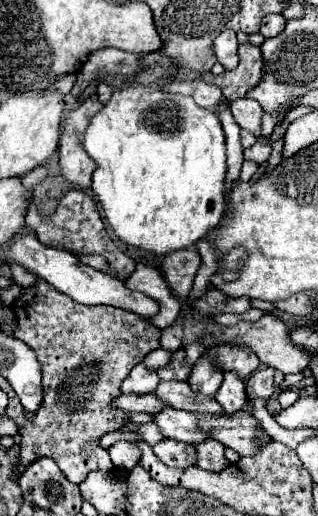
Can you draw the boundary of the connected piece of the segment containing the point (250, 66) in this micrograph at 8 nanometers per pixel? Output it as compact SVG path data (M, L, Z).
M242 43L238 47L238 53L240 53L240 65L236 69L224 71L220 75L202 73L202 79L210 85L220 87L230 103L246 97L248 89L252 89L252 85L256 85L256 81L260 81L262 75L262 53L256 45Z

